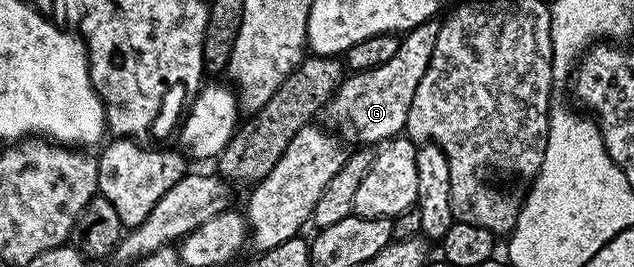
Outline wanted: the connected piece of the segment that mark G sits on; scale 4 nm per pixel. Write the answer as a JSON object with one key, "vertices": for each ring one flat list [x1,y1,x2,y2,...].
{"vertices":[[439,18,426,20,400,39,397,52,390,61,368,71,349,74,328,100,322,112,323,118,328,118,332,123,338,119,350,127,360,145,383,145,389,139,397,138,406,128,410,101,414,101,414,92,426,74,430,57,434,57,440,25]]}

